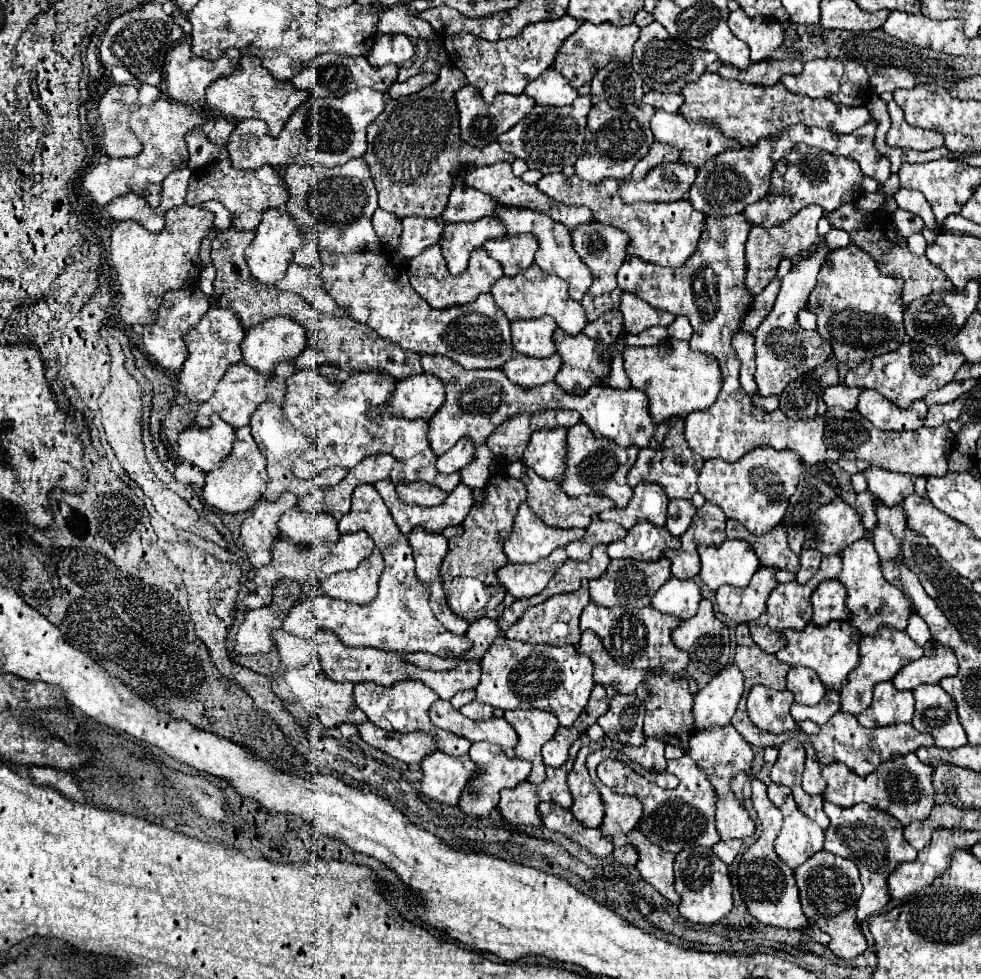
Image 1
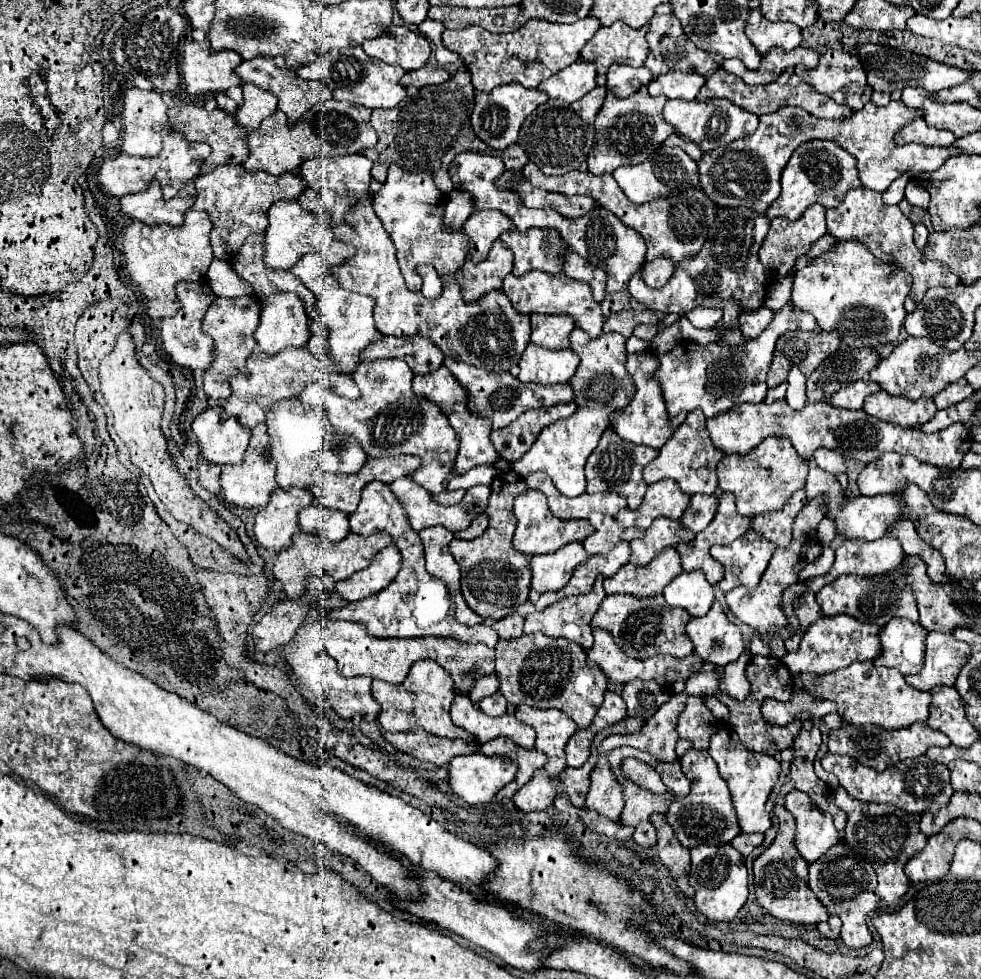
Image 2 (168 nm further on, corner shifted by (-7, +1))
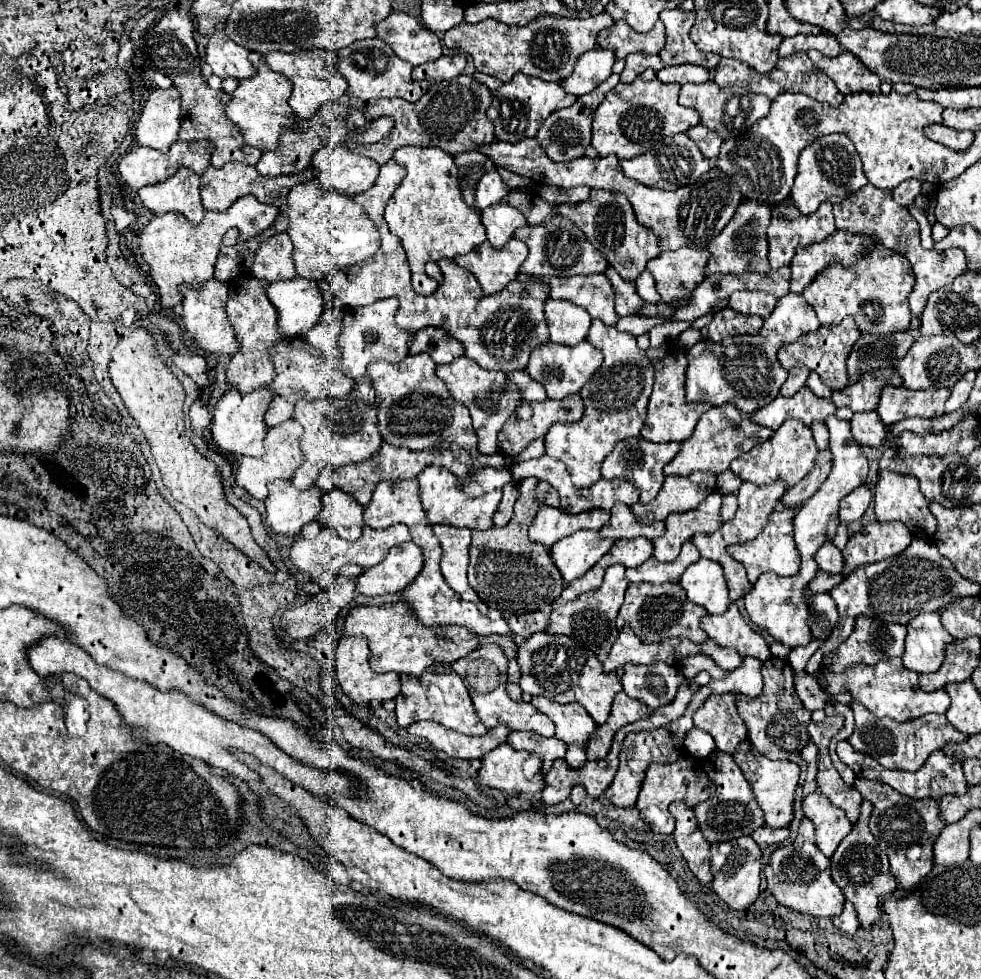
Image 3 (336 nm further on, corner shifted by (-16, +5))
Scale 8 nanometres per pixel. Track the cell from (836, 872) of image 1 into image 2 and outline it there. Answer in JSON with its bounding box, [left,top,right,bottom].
[809,844,879,950]

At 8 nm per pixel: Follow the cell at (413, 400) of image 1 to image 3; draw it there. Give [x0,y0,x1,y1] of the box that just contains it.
[436,356,522,454]

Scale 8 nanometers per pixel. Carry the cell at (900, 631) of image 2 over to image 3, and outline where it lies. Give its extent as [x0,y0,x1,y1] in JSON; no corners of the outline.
[902,612,954,672]

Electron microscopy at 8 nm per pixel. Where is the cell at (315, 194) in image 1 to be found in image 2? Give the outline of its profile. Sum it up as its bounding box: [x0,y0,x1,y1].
[299,154,373,228]

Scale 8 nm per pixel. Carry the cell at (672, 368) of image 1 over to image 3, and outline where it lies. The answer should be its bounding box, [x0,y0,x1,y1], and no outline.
[686,294,820,412]

